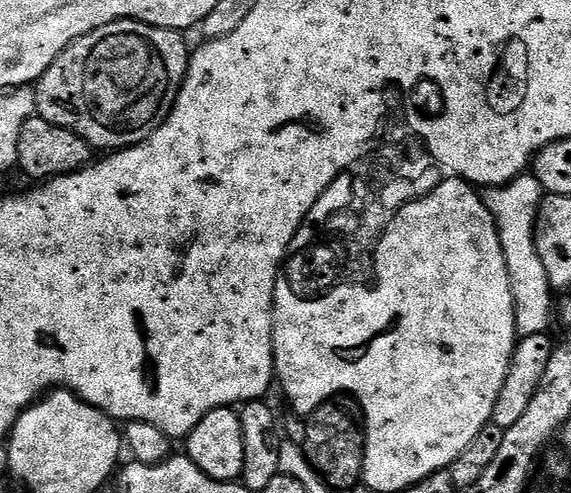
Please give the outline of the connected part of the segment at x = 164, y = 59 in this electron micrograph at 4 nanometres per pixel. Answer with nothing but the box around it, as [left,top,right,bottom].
[34,21,190,151]

